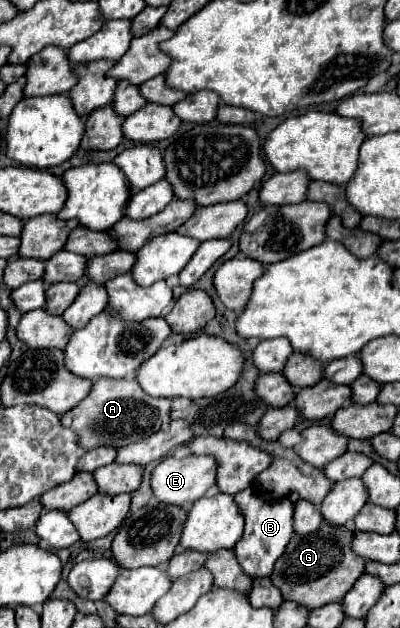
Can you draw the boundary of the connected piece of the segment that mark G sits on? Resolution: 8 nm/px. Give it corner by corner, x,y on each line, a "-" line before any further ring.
325,522
313,534
293,536
285,554
275,562
275,570
271,574
271,580
275,586
279,586
283,598
299,602
309,610
315,610
329,602
341,602
355,580
363,574
363,566
367,564
365,558
359,558
351,550
355,532
357,530
353,522
341,526

